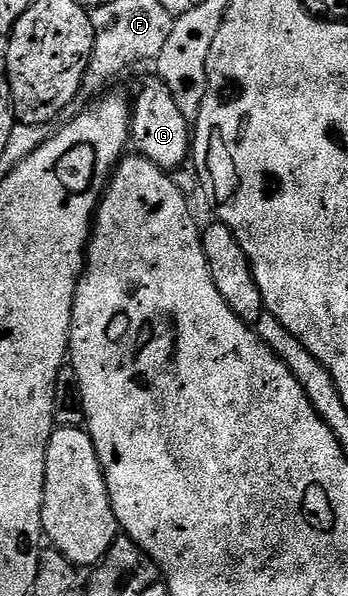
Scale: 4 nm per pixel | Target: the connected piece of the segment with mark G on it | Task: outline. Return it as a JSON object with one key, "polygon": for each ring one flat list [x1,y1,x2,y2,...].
{"polygon":[[155,74,141,84,137,97,131,100,131,119,129,122,129,138,136,155,150,160,155,166,166,170,174,170,191,156,191,121,183,118,179,106,175,106,175,98,171,90]]}

